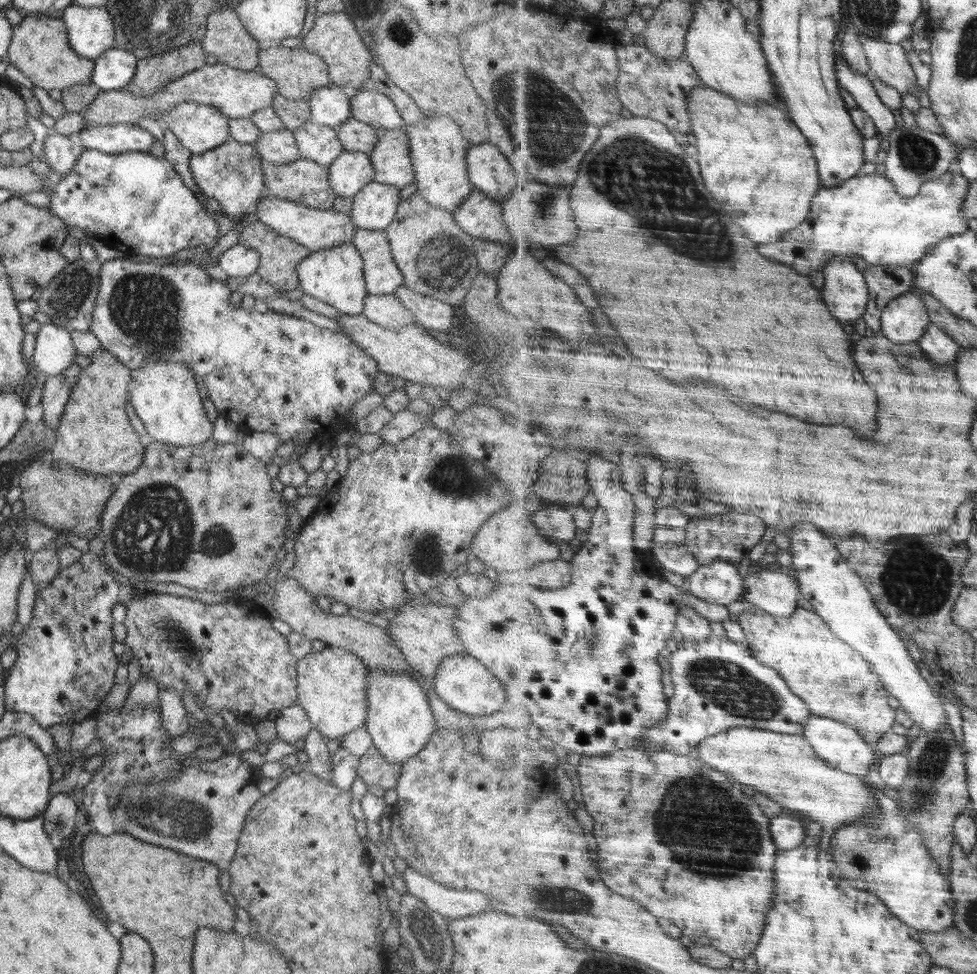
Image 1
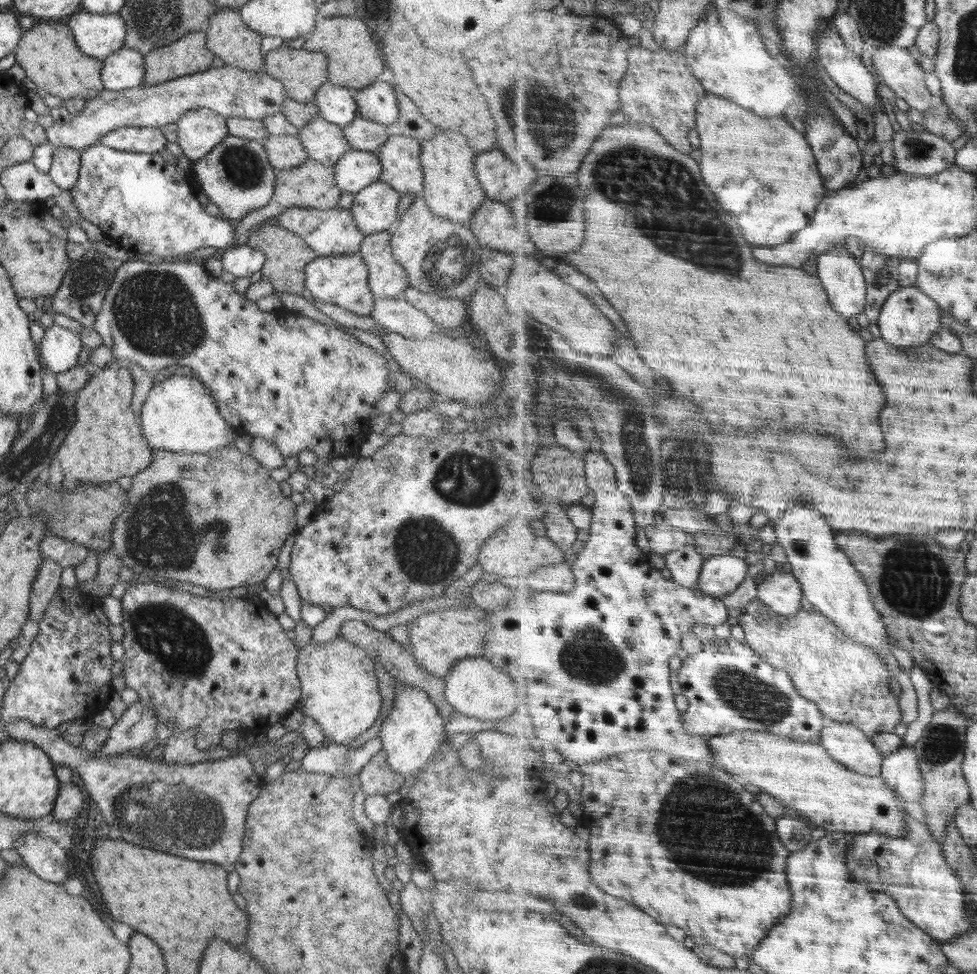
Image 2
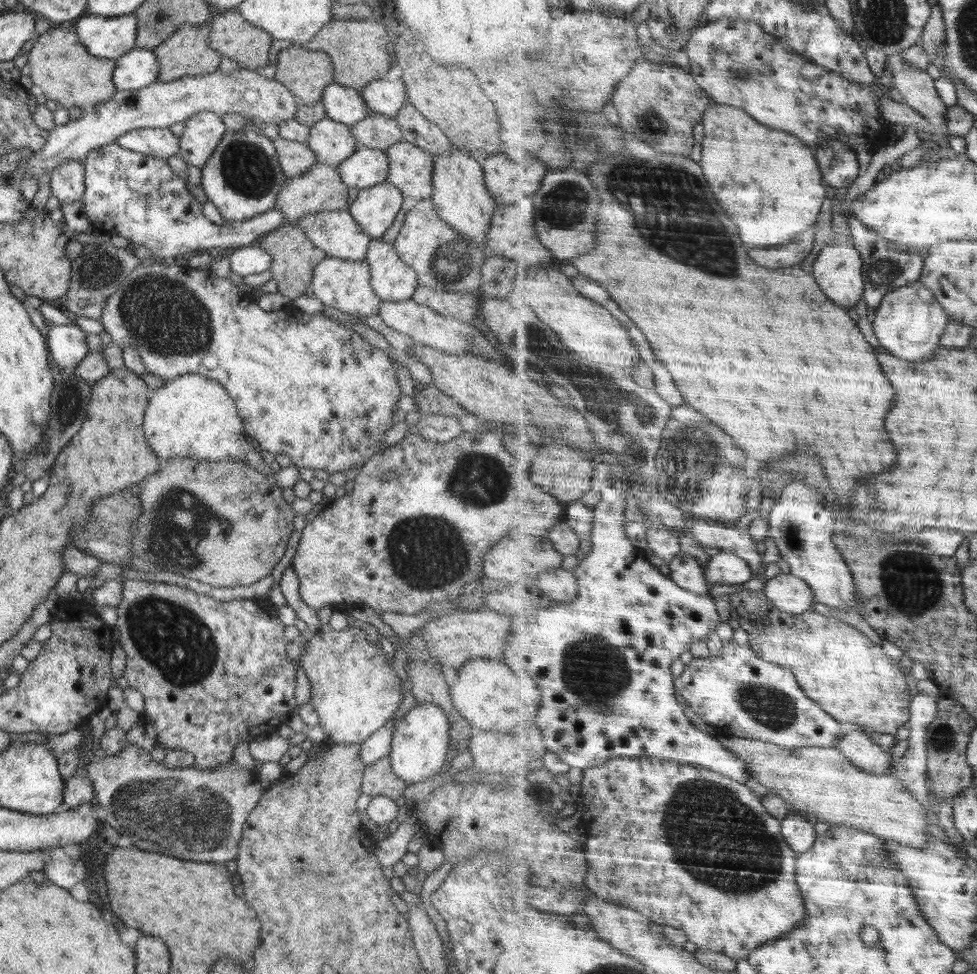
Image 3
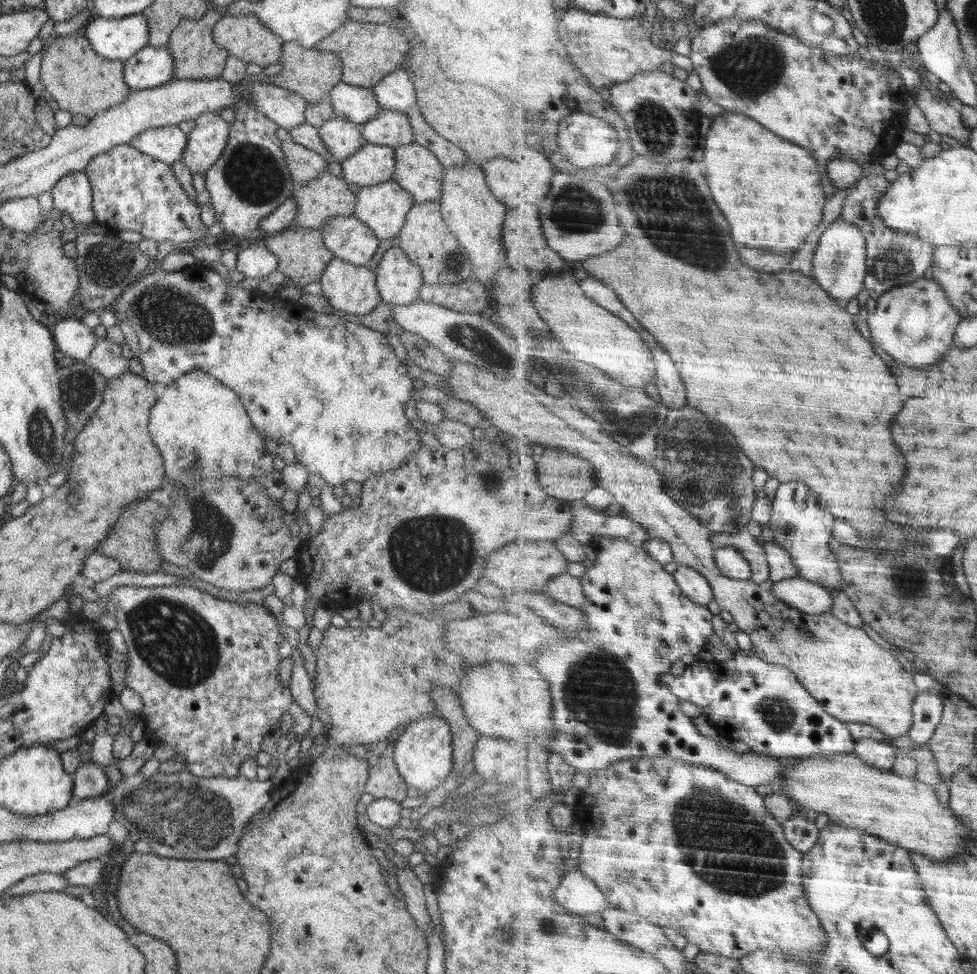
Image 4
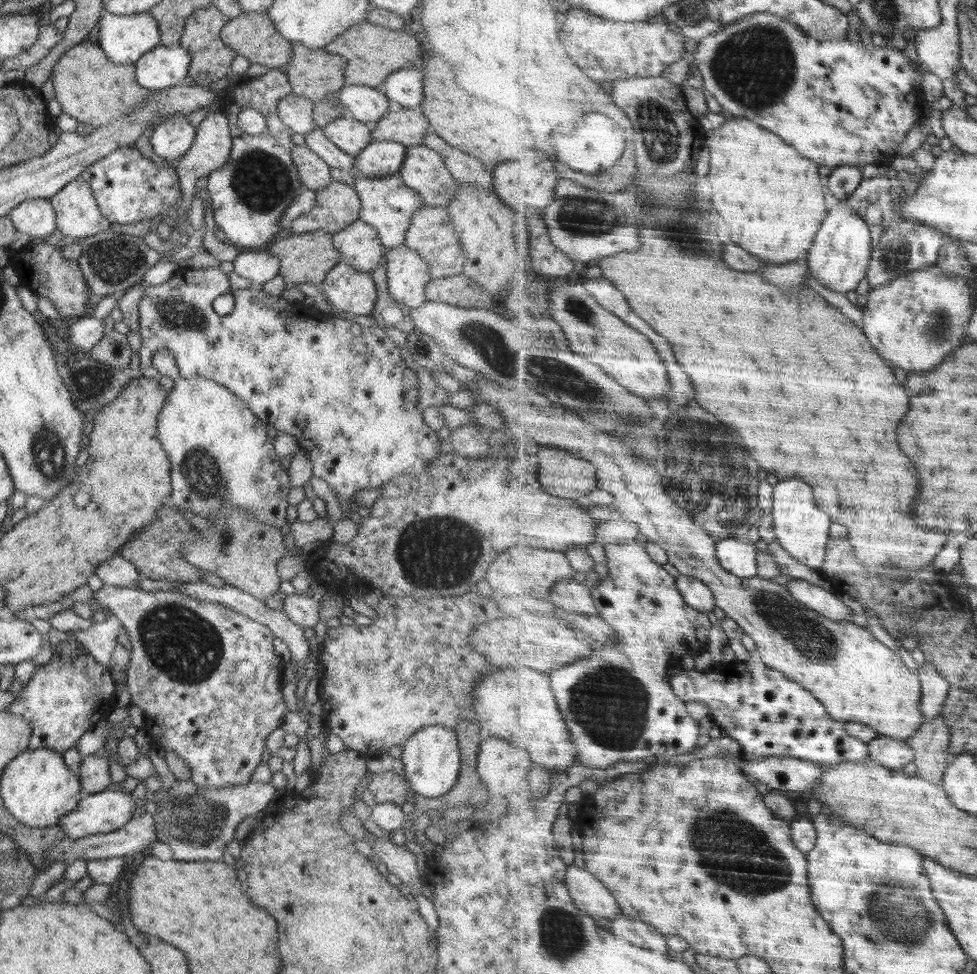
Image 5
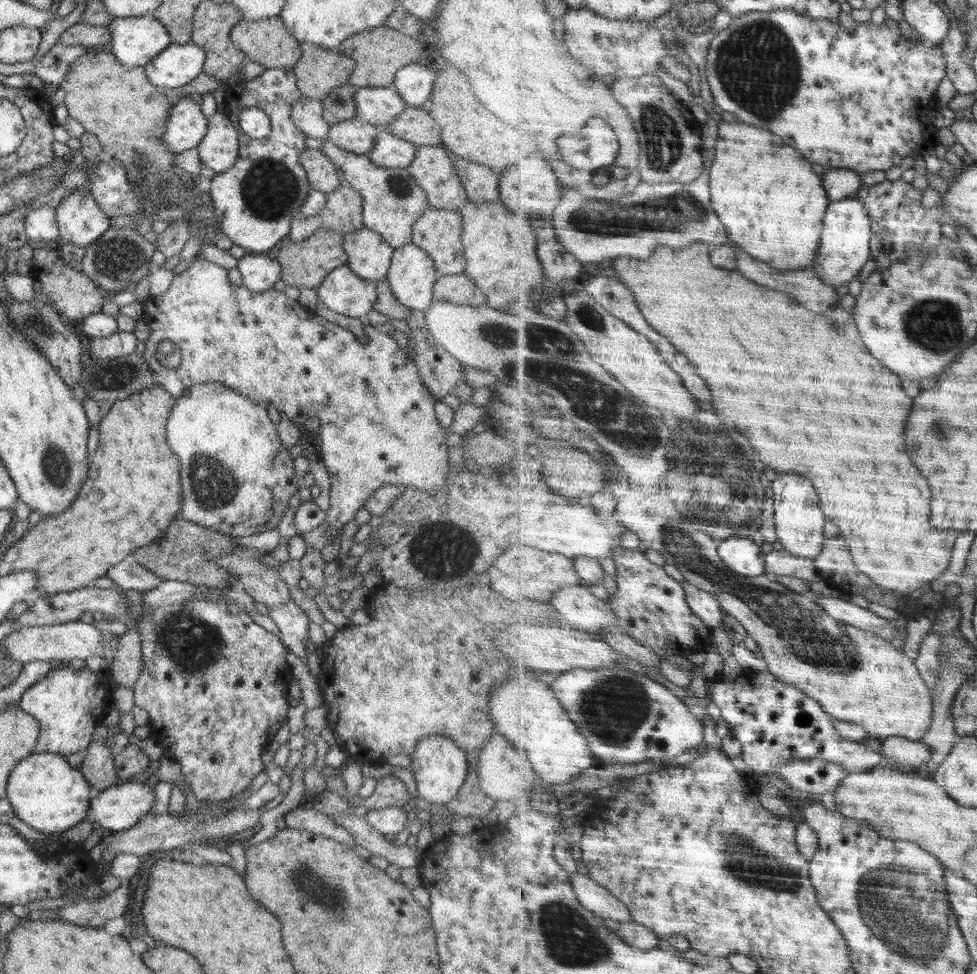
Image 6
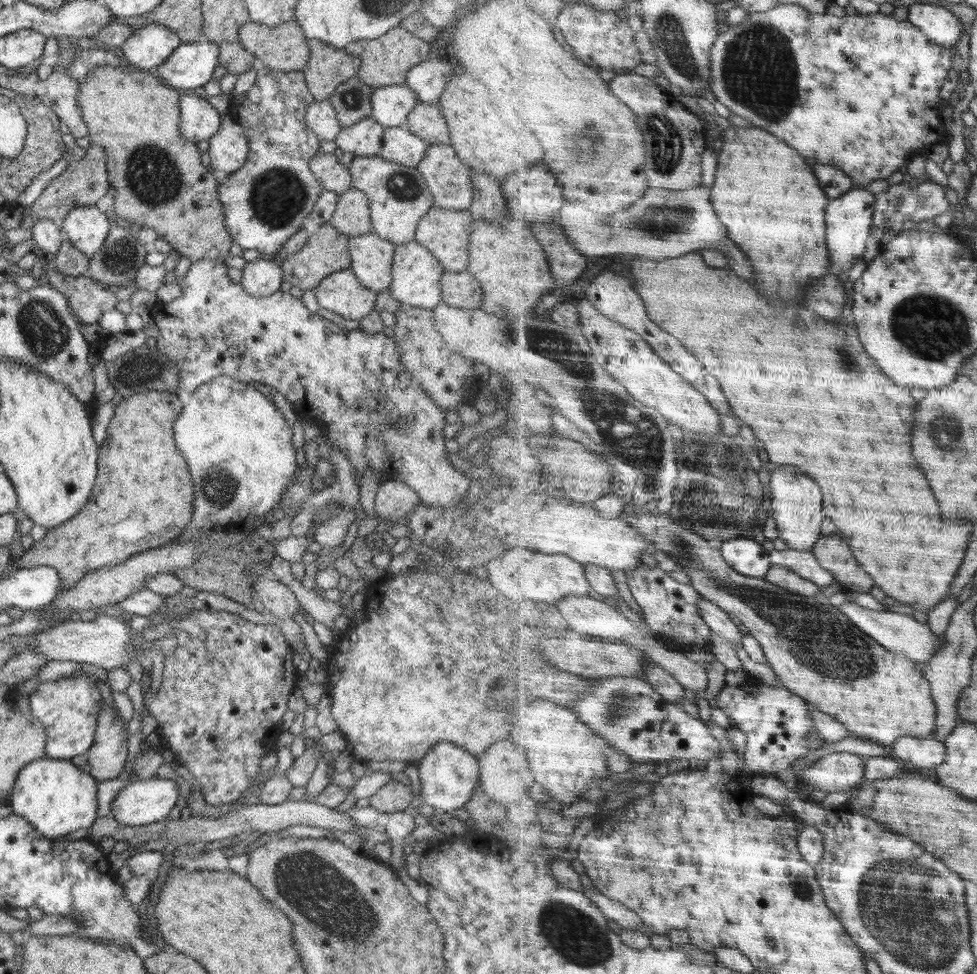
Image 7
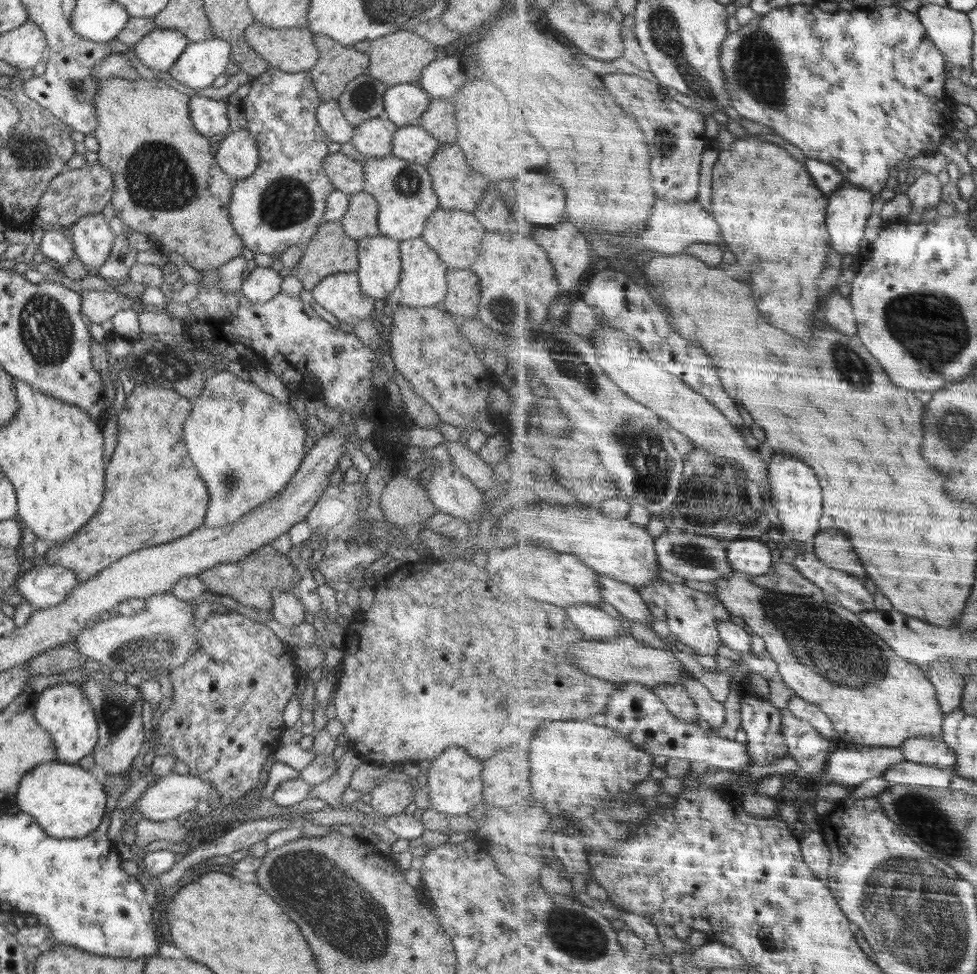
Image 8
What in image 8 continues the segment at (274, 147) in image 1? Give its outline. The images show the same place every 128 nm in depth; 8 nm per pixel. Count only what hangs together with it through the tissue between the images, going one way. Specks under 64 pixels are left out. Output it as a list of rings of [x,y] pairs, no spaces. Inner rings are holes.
[[[339,151],[326,156],[322,167],[335,190],[349,195],[364,191],[364,161],[352,160]]]

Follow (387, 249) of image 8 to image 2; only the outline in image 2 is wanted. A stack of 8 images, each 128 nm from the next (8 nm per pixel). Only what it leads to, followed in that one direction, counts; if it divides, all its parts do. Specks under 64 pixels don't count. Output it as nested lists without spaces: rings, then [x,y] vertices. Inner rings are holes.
[[[339,207],[328,210],[288,208],[280,216],[276,216],[273,222],[296,233],[308,246],[312,247],[312,250],[316,251],[317,256],[359,254],[362,240],[365,238],[365,234],[356,226],[350,209]]]

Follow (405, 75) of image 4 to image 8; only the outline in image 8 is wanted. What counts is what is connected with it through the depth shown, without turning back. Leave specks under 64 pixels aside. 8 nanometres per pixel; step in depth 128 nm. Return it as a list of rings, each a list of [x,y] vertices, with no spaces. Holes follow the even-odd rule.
[[[452,54],[442,60],[434,60],[422,70],[416,85],[422,85],[424,91],[433,99],[447,99],[464,82],[468,82],[471,75],[468,75],[462,68],[459,56],[454,58]]]

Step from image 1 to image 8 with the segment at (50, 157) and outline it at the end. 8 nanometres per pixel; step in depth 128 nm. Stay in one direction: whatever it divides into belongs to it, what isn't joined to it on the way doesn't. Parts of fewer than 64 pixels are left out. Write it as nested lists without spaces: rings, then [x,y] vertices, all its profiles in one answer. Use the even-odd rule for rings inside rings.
[[[87,213],[67,231],[80,262],[91,273],[108,260],[116,235],[100,213]]]

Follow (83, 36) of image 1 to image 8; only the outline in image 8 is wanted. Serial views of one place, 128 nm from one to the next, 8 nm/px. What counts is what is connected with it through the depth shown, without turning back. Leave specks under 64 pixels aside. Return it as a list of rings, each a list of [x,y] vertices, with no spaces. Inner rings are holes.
[[[154,29],[135,44],[135,55],[144,66],[168,72],[189,44],[184,33],[174,29]]]

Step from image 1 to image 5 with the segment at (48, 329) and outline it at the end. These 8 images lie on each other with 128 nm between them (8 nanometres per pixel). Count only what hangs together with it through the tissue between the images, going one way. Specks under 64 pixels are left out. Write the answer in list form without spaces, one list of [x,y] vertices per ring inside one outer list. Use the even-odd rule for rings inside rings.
[[[90,315],[89,317],[81,317],[72,324],[67,329],[68,336],[66,337],[79,354],[86,355],[104,336],[104,330],[106,330],[104,321]]]

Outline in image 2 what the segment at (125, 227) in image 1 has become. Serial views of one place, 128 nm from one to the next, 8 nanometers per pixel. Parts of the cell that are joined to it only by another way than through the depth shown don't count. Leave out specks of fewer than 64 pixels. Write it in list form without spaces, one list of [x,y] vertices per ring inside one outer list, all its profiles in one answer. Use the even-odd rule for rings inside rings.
[[[100,142],[82,150],[80,172],[76,186],[70,190],[74,205],[80,215],[98,226],[106,241],[118,244],[122,249],[156,254],[160,258],[176,259],[190,254],[198,248],[217,248],[226,250],[234,246],[234,226],[231,221],[211,216],[204,211],[198,201],[196,186],[187,182],[184,172],[176,165],[168,163],[161,154],[145,154],[114,150]]]

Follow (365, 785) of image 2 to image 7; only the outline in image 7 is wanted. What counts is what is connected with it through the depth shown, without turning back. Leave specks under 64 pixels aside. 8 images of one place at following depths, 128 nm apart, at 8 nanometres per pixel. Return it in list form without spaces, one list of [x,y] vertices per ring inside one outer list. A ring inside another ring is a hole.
[[[389,781],[370,796],[370,806],[382,812],[408,811],[413,800],[411,788],[399,781]]]

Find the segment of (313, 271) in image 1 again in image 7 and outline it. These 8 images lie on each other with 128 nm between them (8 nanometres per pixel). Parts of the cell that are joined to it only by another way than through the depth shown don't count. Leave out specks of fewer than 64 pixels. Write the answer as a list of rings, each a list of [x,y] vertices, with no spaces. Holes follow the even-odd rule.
[[[351,269],[325,276],[313,291],[319,306],[340,314],[348,323],[370,314],[377,299],[377,293],[362,286]]]

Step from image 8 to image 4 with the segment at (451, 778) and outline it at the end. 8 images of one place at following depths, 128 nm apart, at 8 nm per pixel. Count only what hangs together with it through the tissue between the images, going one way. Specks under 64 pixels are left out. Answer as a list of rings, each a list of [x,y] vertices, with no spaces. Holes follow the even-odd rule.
[[[436,713],[418,718],[405,727],[403,734],[391,748],[391,755],[398,772],[410,787],[425,794],[438,788],[453,770],[452,733],[448,723]]]

